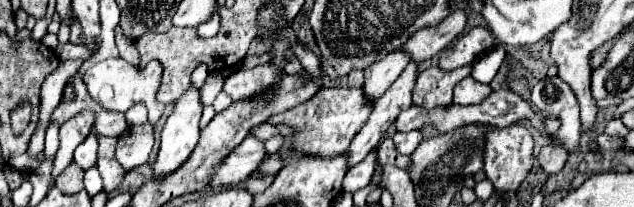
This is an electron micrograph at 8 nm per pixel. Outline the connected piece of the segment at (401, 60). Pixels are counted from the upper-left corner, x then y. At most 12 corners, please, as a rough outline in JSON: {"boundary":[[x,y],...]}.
{"boundary":[[395,50],[365,68],[365,100],[371,104],[409,64]]}

